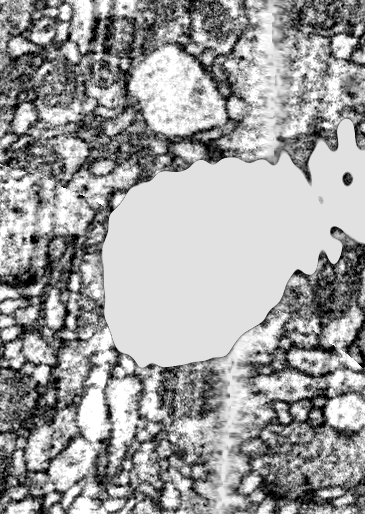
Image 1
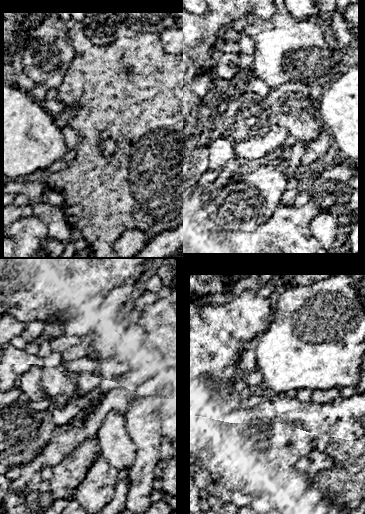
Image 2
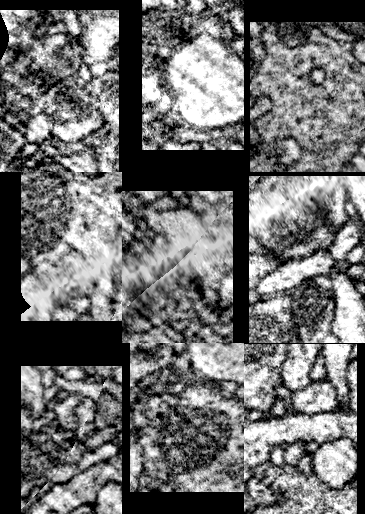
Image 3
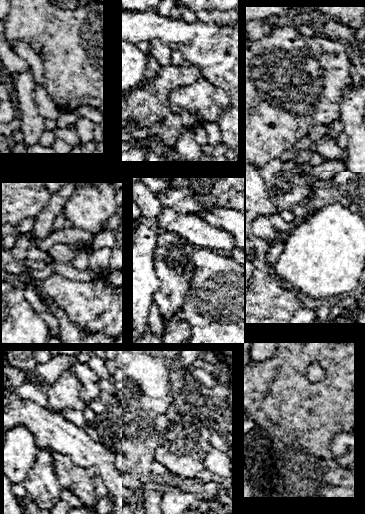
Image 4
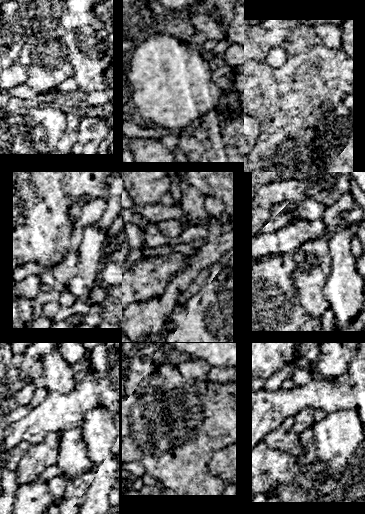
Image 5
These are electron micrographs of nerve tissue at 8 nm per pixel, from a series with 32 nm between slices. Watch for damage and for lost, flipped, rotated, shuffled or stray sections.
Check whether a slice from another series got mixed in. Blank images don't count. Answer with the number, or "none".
none

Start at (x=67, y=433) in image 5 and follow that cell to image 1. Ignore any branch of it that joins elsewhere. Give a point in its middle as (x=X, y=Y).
(x=72, y=465)

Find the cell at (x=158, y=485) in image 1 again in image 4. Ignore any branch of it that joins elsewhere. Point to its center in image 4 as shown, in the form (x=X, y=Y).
(x=328, y=148)

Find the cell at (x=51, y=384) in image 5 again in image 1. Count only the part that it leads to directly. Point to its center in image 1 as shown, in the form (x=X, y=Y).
(x=34, y=348)

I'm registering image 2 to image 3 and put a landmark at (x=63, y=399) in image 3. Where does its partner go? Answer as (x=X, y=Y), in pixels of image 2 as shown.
(x=31, y=372)

